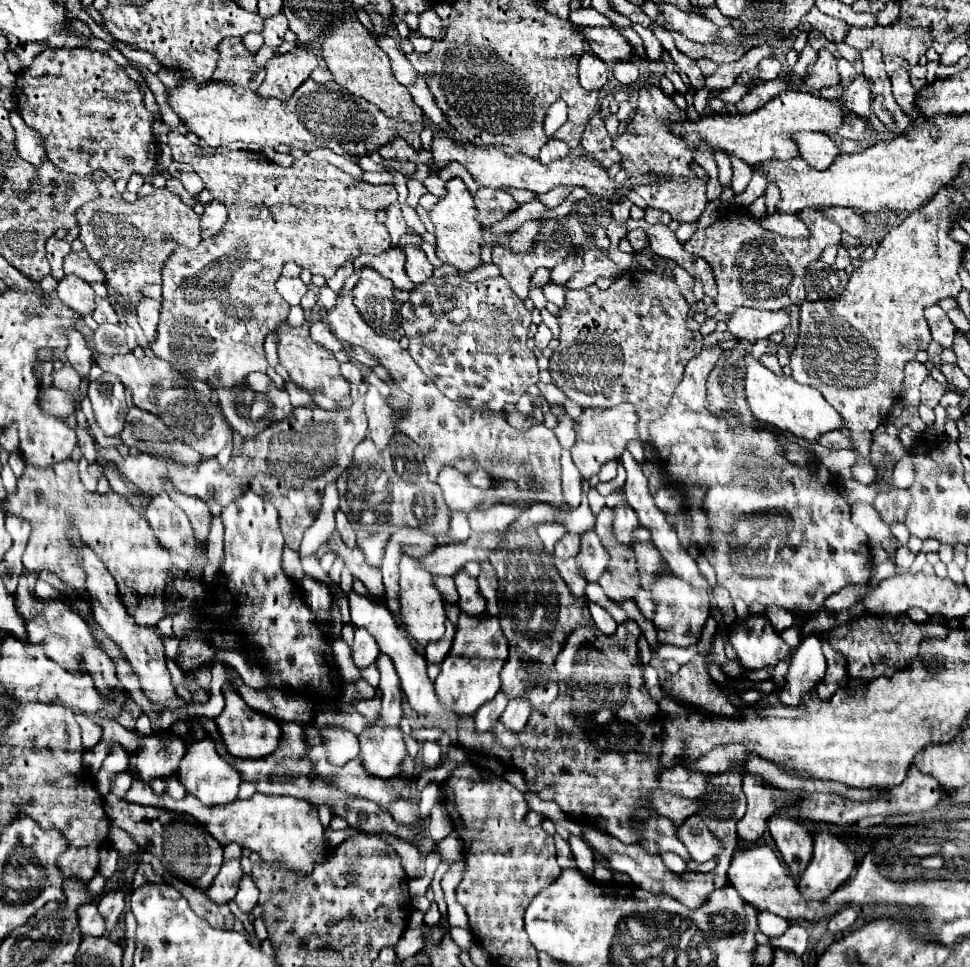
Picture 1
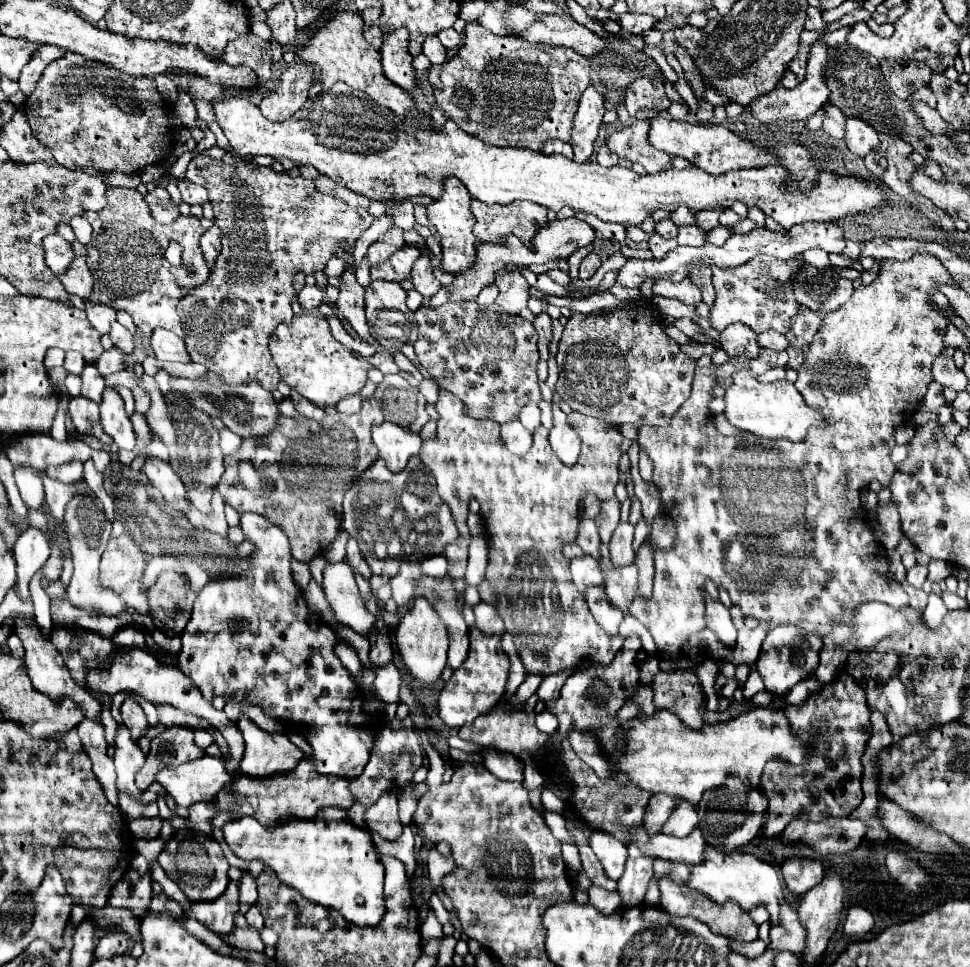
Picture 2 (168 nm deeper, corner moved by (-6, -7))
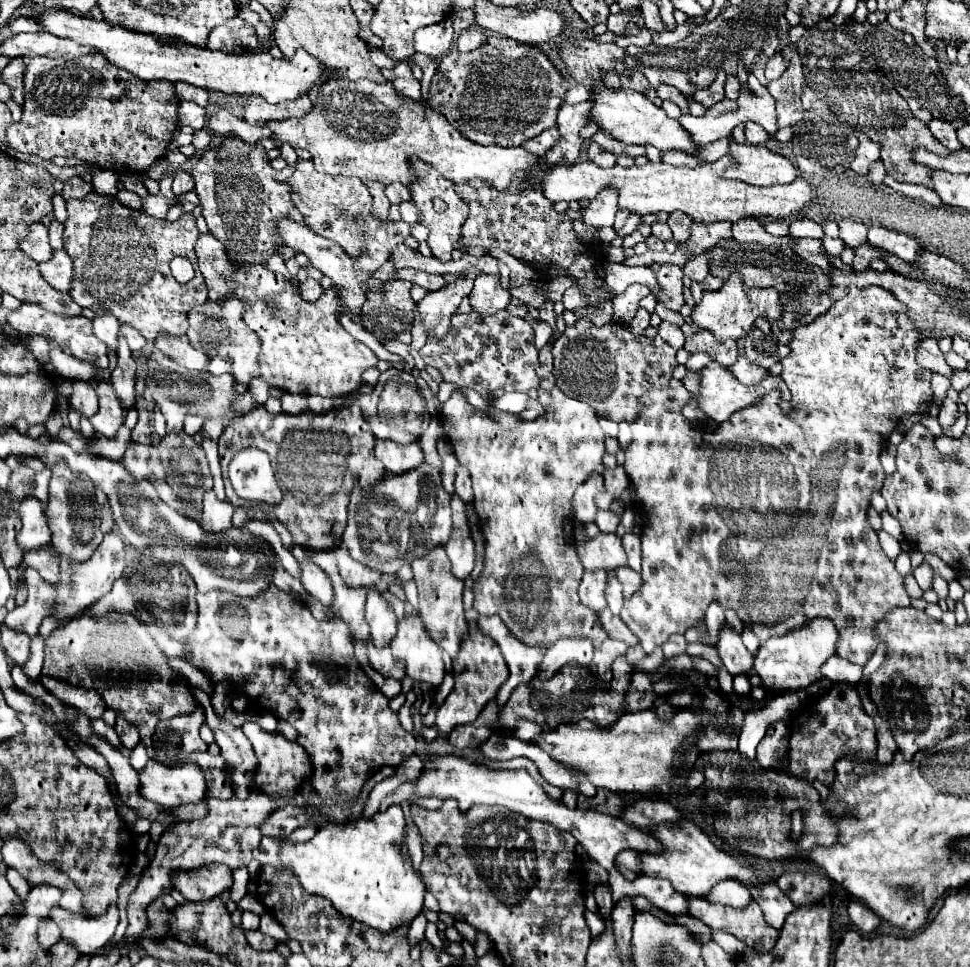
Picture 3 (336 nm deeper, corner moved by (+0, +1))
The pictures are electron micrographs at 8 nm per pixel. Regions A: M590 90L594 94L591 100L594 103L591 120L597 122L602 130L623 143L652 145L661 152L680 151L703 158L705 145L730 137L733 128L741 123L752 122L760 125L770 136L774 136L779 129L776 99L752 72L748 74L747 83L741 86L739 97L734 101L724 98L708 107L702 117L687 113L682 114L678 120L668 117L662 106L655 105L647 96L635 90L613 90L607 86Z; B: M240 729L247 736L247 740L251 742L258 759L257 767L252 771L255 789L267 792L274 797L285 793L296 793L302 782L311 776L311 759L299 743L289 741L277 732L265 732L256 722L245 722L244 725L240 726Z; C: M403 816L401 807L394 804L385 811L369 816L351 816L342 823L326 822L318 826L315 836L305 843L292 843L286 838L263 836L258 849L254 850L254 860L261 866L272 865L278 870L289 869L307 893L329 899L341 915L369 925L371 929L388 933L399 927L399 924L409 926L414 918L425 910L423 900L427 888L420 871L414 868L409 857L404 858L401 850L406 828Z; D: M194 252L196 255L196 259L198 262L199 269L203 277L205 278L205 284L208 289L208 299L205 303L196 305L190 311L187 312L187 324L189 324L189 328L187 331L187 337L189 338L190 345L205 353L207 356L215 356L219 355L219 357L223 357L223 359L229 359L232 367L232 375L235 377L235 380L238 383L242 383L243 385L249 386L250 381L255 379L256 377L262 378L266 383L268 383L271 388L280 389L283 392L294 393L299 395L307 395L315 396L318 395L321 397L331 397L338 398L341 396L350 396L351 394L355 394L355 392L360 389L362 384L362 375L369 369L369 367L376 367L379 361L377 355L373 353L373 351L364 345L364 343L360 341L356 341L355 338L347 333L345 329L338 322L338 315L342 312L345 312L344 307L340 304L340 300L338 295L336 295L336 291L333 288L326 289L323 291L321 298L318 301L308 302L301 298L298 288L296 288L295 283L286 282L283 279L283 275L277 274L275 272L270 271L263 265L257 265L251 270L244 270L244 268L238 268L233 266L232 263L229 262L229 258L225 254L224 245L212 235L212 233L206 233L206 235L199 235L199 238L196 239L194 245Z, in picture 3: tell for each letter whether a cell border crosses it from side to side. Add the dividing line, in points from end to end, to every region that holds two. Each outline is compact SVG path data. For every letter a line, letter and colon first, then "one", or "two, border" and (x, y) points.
A: two, border (678, 119), (678, 122), (690, 136), (703, 146)
B: one
C: one
D: two, border (208, 298), (219, 300), (235, 295), (243, 302), (243, 319), (259, 339), (258, 376)

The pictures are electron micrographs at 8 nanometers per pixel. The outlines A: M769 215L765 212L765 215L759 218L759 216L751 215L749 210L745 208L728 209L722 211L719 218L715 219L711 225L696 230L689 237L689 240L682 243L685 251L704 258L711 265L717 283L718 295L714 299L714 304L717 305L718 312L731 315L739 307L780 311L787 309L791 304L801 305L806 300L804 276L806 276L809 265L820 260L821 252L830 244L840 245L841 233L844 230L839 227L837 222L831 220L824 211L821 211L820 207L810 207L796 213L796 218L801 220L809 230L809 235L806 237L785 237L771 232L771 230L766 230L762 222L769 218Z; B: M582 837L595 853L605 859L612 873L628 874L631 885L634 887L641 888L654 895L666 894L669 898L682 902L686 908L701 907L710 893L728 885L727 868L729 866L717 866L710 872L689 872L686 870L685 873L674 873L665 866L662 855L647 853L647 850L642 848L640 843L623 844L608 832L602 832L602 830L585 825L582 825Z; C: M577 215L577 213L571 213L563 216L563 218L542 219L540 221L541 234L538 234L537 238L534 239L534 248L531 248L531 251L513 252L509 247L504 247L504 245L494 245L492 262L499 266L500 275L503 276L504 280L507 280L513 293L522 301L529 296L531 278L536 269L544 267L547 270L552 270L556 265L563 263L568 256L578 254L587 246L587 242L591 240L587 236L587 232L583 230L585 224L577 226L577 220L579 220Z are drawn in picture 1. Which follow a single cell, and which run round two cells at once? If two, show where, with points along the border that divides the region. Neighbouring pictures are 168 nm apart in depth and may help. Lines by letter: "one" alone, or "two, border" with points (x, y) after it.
A: one
B: one
C: one

